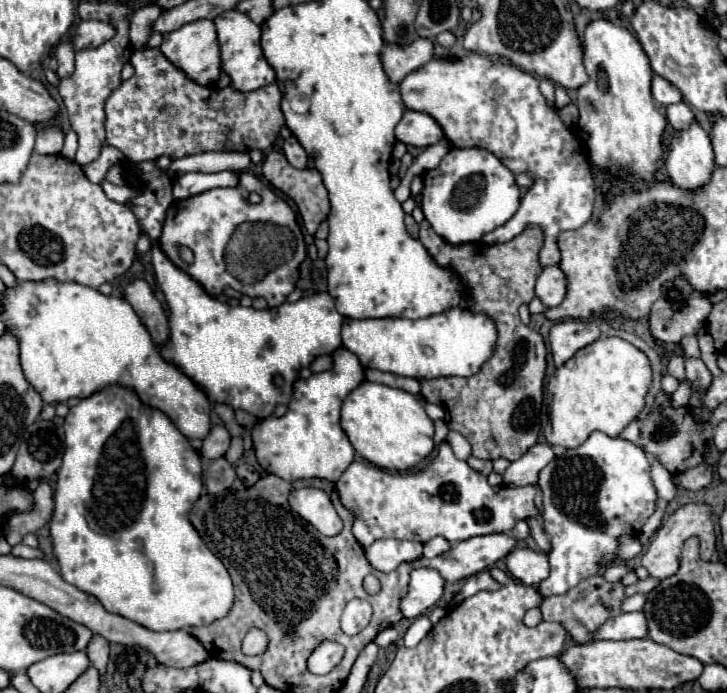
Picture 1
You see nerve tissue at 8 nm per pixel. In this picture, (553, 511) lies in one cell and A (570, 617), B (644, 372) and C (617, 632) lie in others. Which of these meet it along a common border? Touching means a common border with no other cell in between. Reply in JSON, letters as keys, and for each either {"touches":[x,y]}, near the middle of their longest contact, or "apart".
{"A":{"touches":[571,587]},"B":{"touches":[589,435]},"C":"apart"}

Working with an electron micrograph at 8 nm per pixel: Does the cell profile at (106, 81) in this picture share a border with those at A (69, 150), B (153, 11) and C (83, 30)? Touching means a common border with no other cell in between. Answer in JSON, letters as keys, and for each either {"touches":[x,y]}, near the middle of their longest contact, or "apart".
{"A":{"touches":[77,143]},"B":{"touches":[128,34]},"C":{"touches":[102,43]}}

